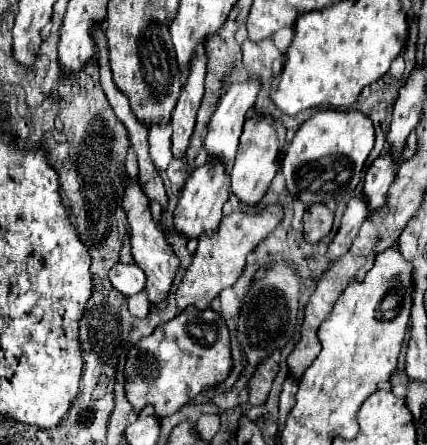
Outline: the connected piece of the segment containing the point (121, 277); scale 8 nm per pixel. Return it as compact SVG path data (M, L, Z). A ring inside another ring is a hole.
M116 263L110 269L110 283L124 297L130 297L130 295L136 295L136 293L140 293L144 289L146 275L144 275L144 271L138 265Z

